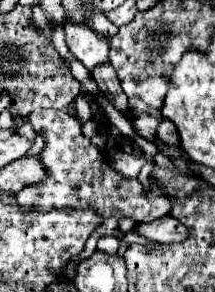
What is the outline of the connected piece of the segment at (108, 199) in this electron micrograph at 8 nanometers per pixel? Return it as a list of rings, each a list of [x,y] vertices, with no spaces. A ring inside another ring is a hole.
[[[34,110],[28,114],[28,122],[32,124],[36,134],[42,134],[46,138],[46,144],[38,154],[38,160],[46,172],[46,180],[30,184],[16,194],[16,200],[24,214],[50,212],[52,208],[92,208],[104,218],[130,216],[136,224],[146,224],[170,214],[174,198],[162,192],[160,180],[150,178],[150,192],[146,192],[138,178],[126,178],[124,174],[116,172],[110,166],[108,156],[82,134],[80,122],[70,112]]]

